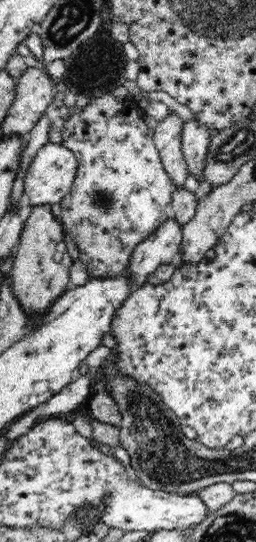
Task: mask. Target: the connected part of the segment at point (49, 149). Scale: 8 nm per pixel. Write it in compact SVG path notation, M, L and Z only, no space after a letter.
M44 144L24 175L24 194L32 207L61 203L72 187L77 167L78 158L66 145Z

